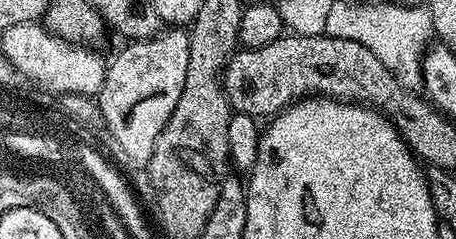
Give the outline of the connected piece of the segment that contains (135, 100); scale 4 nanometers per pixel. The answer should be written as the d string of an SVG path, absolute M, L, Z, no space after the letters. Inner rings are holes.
M166 28L152 38L139 38L125 43L126 47L113 59L109 59L104 84L96 96L96 110L102 113L102 122L114 142L134 162L145 164L150 161L152 148L156 148L156 140L160 132L164 132L164 124L172 116L176 103L180 101L180 92L184 92L184 76L188 76L188 44L190 35L182 28Z

